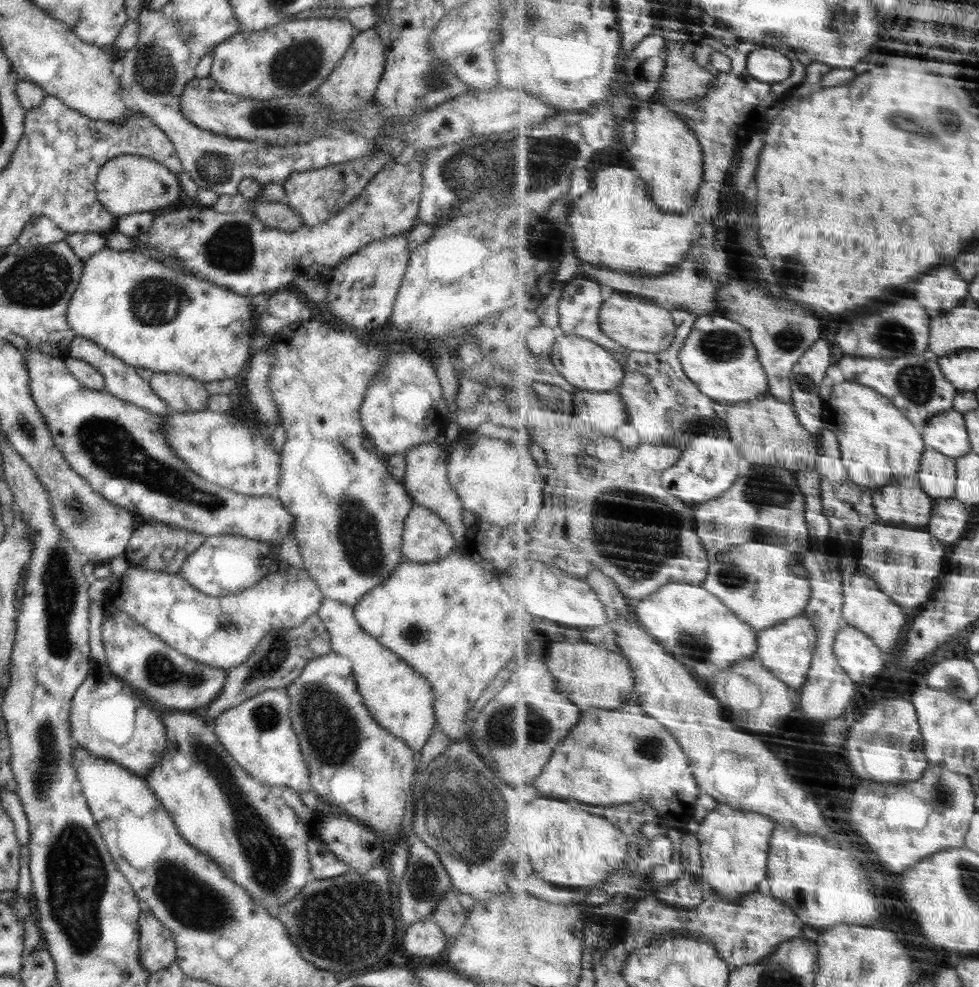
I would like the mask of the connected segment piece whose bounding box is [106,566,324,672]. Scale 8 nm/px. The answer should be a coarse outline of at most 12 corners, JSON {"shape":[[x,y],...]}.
{"shape":[[130,566],[107,589],[192,660],[228,672],[270,631],[317,615],[308,571],[277,568],[241,593]]}

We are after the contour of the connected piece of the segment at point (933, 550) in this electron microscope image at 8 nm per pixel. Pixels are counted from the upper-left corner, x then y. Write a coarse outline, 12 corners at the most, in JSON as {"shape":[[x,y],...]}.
{"shape":[[880,521],[861,563],[906,608],[932,600],[946,570],[942,539]]}

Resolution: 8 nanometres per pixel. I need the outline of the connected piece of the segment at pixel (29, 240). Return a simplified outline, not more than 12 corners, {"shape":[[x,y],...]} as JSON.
{"shape":[[48,217],[26,222],[17,243],[21,247],[65,240],[67,232]]}

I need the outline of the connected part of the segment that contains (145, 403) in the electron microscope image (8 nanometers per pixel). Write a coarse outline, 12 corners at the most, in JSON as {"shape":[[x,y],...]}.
{"shape":[[76,335],[67,356],[97,368],[103,390],[154,414],[169,406],[135,367]]}

